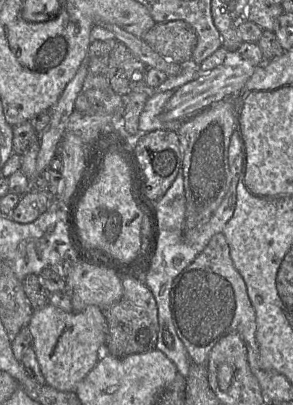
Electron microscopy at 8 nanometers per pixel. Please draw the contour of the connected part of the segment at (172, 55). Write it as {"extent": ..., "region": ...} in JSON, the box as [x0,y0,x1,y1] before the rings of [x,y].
{"extent":[142,20,198,64],"region":[[[175,20],[156,23],[142,40],[164,58],[181,64],[191,60],[198,37],[187,22]]]}

